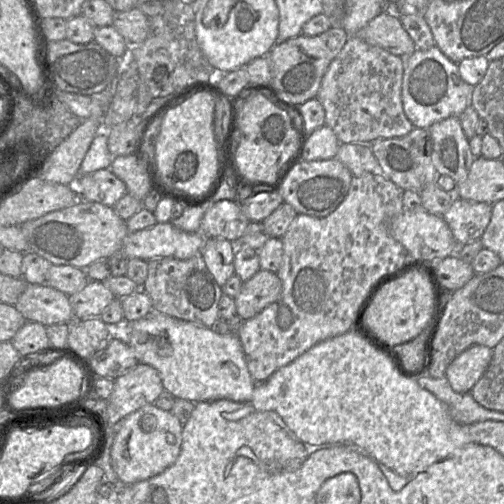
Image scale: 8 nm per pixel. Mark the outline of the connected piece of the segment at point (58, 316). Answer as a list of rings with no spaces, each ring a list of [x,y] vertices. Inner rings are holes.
[[[27,284],[14,306],[27,321],[46,327],[75,320],[69,296],[48,284]]]

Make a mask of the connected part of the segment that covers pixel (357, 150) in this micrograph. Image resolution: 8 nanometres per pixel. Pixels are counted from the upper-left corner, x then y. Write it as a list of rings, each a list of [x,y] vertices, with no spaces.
[[[341,143],[334,158],[342,162],[353,176],[365,173],[382,174],[370,144]]]

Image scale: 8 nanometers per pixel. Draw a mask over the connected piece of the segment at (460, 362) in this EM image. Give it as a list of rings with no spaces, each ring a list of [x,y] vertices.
[[[474,345],[460,353],[447,367],[445,377],[451,388],[458,393],[470,390],[486,371],[493,349]]]

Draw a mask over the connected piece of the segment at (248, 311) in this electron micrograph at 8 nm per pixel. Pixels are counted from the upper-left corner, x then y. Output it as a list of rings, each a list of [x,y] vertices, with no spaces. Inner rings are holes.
[[[260,269],[253,277],[243,282],[239,294],[234,298],[237,315],[243,320],[254,317],[276,302],[281,290],[282,285],[277,274]]]

